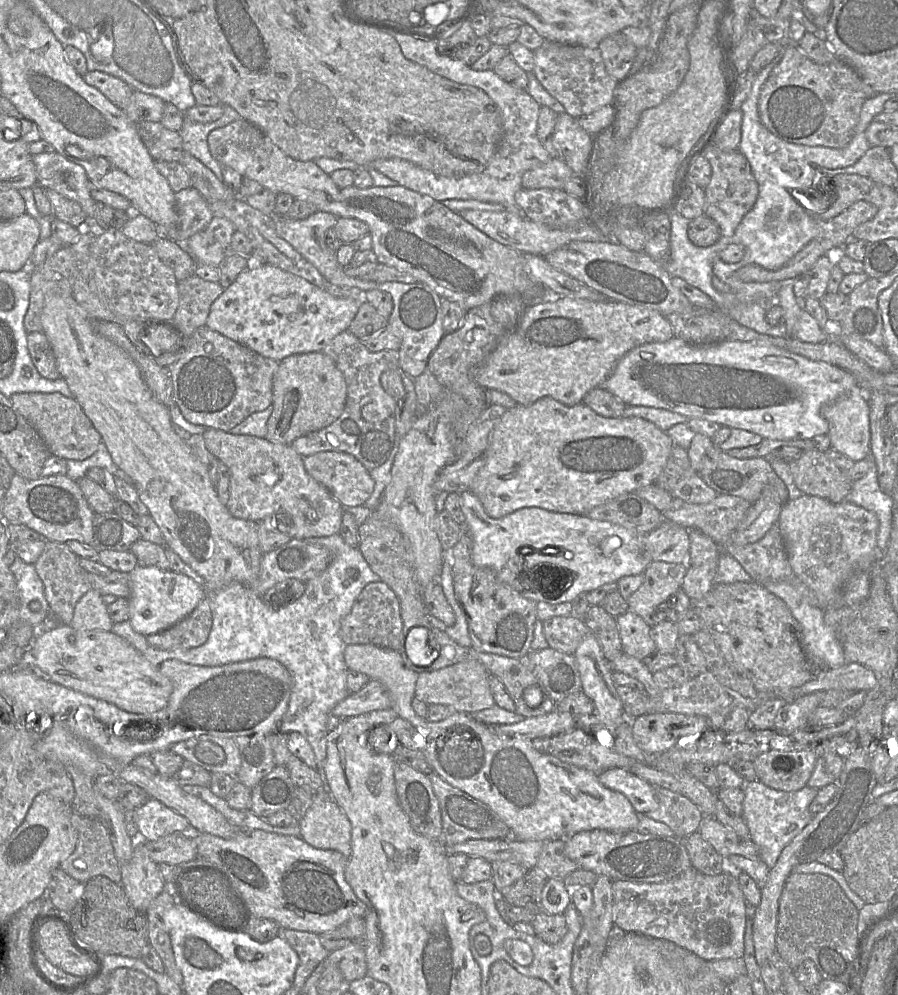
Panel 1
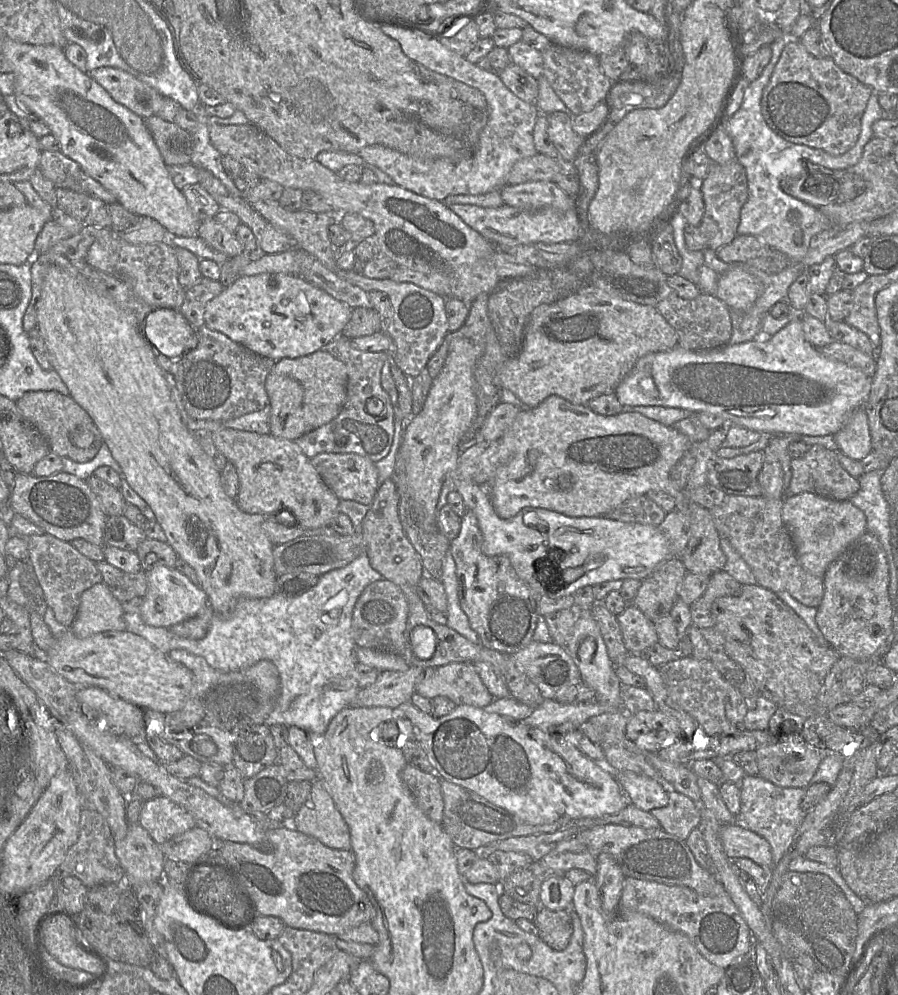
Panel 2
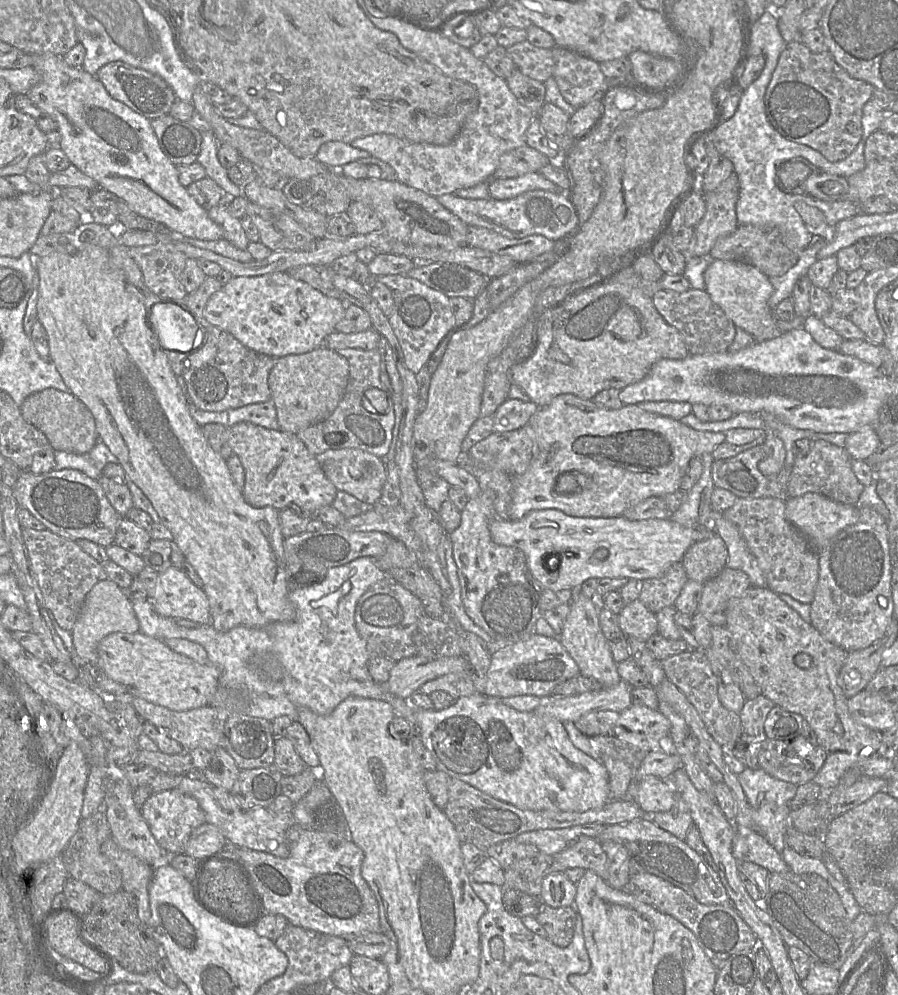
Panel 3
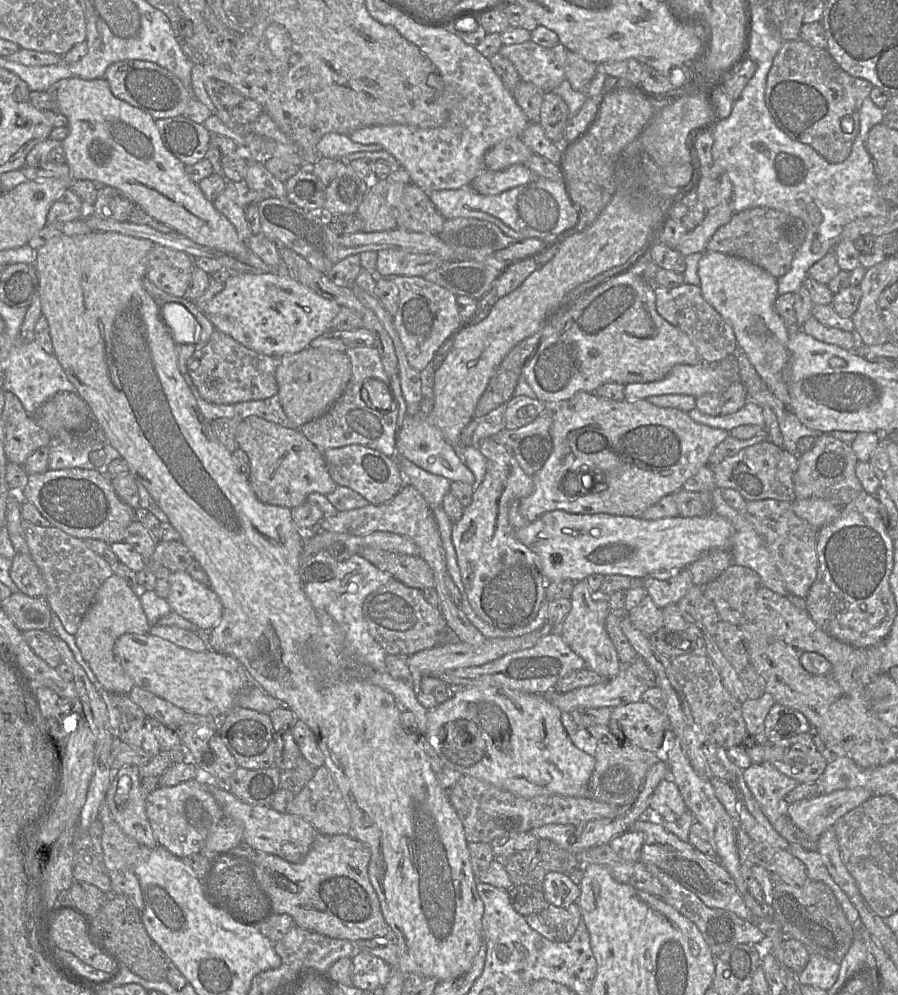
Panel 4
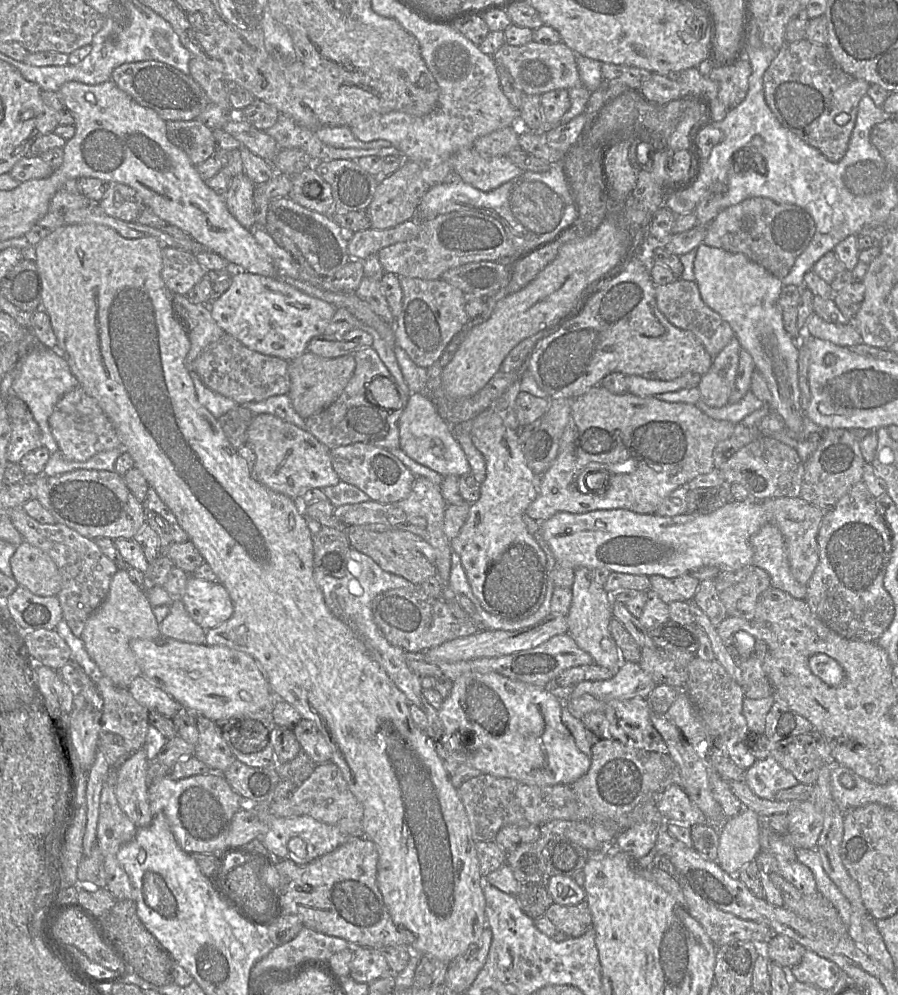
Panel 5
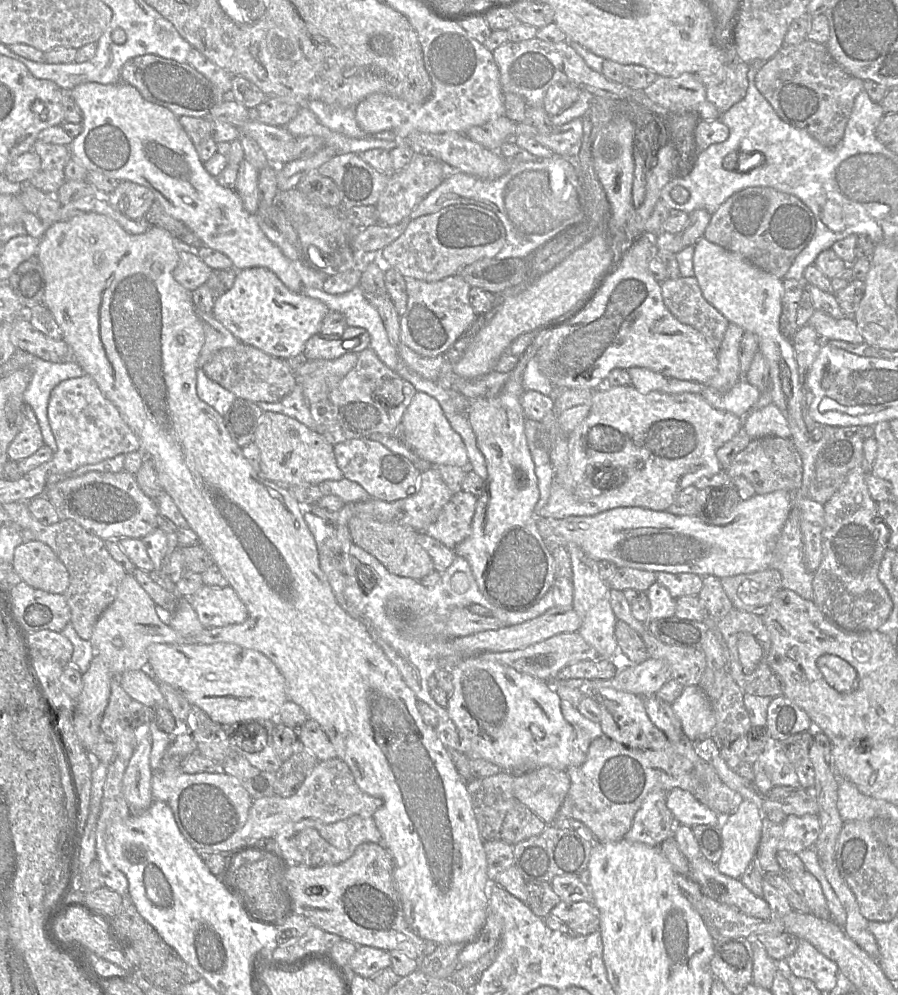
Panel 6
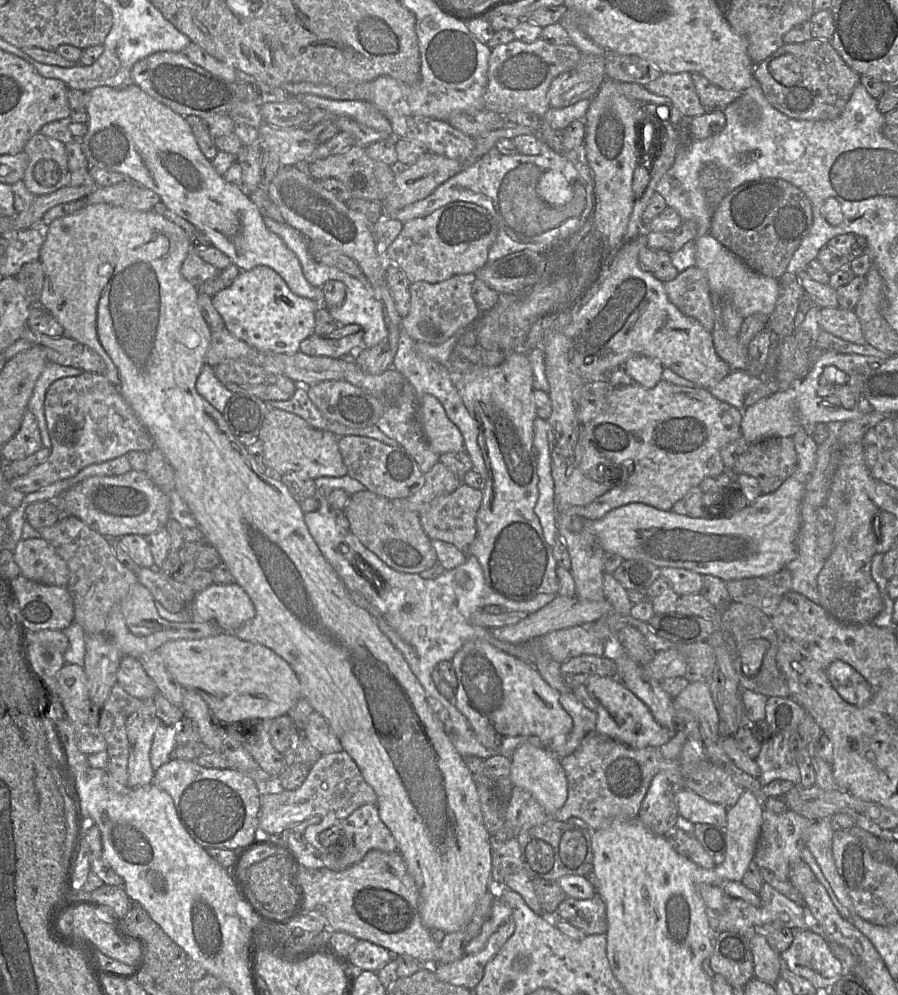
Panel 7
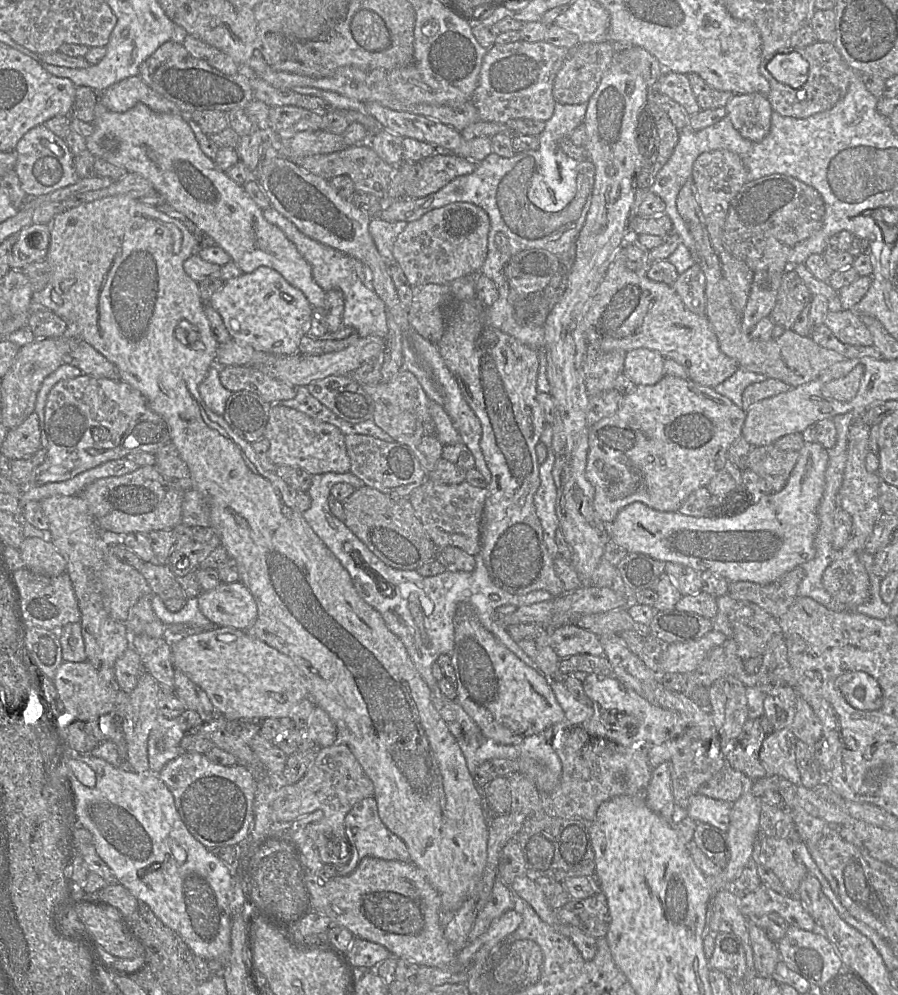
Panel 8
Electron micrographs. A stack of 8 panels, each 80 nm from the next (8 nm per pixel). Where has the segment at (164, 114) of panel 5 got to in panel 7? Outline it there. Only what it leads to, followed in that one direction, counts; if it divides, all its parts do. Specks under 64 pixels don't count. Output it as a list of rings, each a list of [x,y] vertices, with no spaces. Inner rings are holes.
[[[160,51],[137,61],[131,70],[131,82],[184,117],[199,116],[203,118],[210,114],[228,113],[237,103],[244,100],[244,89],[236,81],[230,82],[208,72],[192,63],[182,52]]]

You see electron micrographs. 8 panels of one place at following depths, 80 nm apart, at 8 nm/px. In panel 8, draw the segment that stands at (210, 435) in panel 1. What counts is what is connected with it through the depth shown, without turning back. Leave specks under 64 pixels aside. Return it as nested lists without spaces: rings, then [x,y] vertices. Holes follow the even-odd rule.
[[[272,406],[264,437],[269,441],[268,457],[276,466],[298,467],[310,475],[326,472],[343,474],[350,470],[345,435],[334,425],[320,422],[296,409]]]

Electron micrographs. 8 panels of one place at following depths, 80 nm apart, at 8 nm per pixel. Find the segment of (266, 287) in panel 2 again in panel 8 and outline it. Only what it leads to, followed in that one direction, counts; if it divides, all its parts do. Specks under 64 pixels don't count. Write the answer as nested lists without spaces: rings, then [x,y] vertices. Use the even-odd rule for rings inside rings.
[[[260,266],[251,273],[242,273],[234,279],[224,282],[223,287],[216,291],[207,303],[220,314],[231,339],[251,346],[256,351],[273,355],[299,353],[299,343],[307,335],[313,309],[299,289],[287,282],[276,270],[267,266]]]

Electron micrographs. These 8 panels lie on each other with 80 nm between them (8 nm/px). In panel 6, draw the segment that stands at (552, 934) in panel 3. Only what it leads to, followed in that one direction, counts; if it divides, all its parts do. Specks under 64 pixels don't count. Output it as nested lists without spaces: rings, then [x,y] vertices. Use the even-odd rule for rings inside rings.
[[[560,901],[550,915],[565,923],[572,935],[589,935],[600,929],[600,913],[593,902]]]

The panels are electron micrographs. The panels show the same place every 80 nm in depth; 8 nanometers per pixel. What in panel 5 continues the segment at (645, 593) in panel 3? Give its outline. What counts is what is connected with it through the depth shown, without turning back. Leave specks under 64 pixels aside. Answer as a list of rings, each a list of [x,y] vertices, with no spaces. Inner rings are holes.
[[[691,573],[674,578],[652,575],[649,576],[649,580],[650,589],[654,590],[660,599],[667,604],[675,601],[690,602],[701,582],[695,574]]]

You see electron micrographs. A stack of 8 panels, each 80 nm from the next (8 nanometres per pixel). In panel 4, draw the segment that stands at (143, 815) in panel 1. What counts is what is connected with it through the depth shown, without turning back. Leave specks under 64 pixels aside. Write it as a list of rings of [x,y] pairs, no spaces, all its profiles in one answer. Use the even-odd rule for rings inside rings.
[[[198,779],[172,787],[159,786],[147,795],[145,804],[146,815],[158,844],[180,859],[201,853],[209,834],[224,818],[205,784]]]

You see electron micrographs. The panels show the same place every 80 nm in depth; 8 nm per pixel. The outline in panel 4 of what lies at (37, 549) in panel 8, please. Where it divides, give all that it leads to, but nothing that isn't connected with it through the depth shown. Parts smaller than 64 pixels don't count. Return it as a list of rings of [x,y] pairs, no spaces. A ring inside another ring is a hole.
[[[16,553],[12,559],[10,575],[22,593],[31,597],[45,597],[46,584],[30,554]]]

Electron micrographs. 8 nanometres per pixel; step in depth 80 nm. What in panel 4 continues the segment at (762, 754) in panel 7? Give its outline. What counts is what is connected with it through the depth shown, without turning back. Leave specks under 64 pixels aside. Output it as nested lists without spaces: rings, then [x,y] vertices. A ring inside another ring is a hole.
[[[752,763],[743,770],[743,779],[763,814],[774,823],[785,814],[785,796],[799,784],[778,771],[771,763]]]

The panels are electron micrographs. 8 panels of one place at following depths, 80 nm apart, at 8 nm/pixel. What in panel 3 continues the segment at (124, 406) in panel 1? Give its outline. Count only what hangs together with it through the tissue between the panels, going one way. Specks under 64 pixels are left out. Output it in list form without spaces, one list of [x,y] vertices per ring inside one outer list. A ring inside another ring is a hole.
[[[90,246],[76,254],[52,252],[36,258],[36,270],[39,278],[39,298],[37,303],[37,318],[44,327],[50,349],[50,361],[55,365],[70,393],[76,396],[92,413],[96,430],[101,440],[117,457],[124,469],[126,478],[136,484],[149,499],[158,513],[161,523],[173,535],[173,541],[183,553],[186,562],[194,567],[202,580],[210,606],[210,624],[219,632],[226,632],[237,626],[261,628],[276,622],[286,622],[294,619],[295,609],[289,600],[286,582],[288,564],[284,553],[284,540],[280,529],[279,512],[273,507],[255,508],[249,505],[232,480],[227,462],[208,444],[200,426],[190,415],[189,401],[186,393],[178,384],[176,375],[171,369],[165,350],[148,323],[146,306],[126,288],[124,272],[111,263],[108,250],[100,246]]]

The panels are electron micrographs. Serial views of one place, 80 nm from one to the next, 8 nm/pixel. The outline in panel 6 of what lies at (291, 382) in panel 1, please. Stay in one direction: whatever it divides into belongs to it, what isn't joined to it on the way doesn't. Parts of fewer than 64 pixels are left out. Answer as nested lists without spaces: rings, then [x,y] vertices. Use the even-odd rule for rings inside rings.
[[[347,353],[333,360],[306,359],[296,365],[295,379],[305,399],[313,404],[325,399],[357,363],[356,353]]]

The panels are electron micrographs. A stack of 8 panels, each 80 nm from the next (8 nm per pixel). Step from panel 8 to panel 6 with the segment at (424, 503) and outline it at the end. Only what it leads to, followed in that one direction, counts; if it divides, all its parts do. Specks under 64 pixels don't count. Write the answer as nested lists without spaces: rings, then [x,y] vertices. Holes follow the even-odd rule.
[[[463,490],[452,495],[425,534],[454,549],[471,533],[477,500],[476,496]]]

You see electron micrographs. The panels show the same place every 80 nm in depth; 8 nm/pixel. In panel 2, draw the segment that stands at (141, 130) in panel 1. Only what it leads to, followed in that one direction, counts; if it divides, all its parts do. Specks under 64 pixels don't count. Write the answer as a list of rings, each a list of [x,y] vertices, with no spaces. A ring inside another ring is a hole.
[[[155,115],[143,120],[167,166],[191,163],[193,149],[191,132]]]

